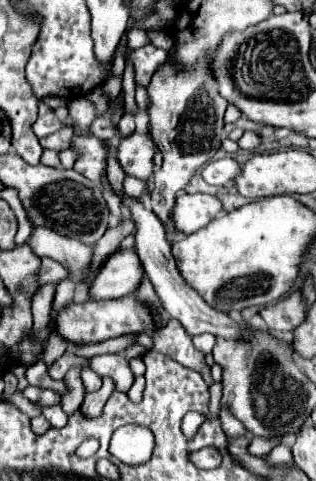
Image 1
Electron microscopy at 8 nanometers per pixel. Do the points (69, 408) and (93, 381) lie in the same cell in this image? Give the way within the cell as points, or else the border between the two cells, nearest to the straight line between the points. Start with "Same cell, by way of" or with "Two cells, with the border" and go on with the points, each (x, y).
Two cells, with the border (82, 371), (81, 380), (83, 380), (83, 386), (85, 386), (85, 392), (87, 393)

